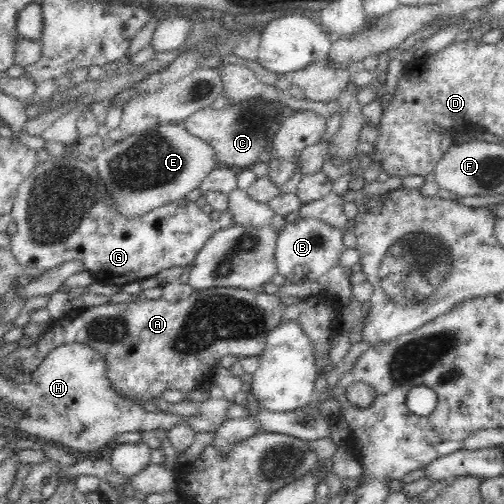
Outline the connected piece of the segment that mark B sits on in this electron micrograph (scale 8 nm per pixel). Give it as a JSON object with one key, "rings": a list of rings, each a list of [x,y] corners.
{"rings":[[[301,218],[292,223],[286,223],[279,232],[274,244],[274,261],[276,273],[281,274],[287,282],[303,283],[317,281],[319,276],[328,272],[344,252],[342,243],[343,229],[338,229],[316,218]]]}

